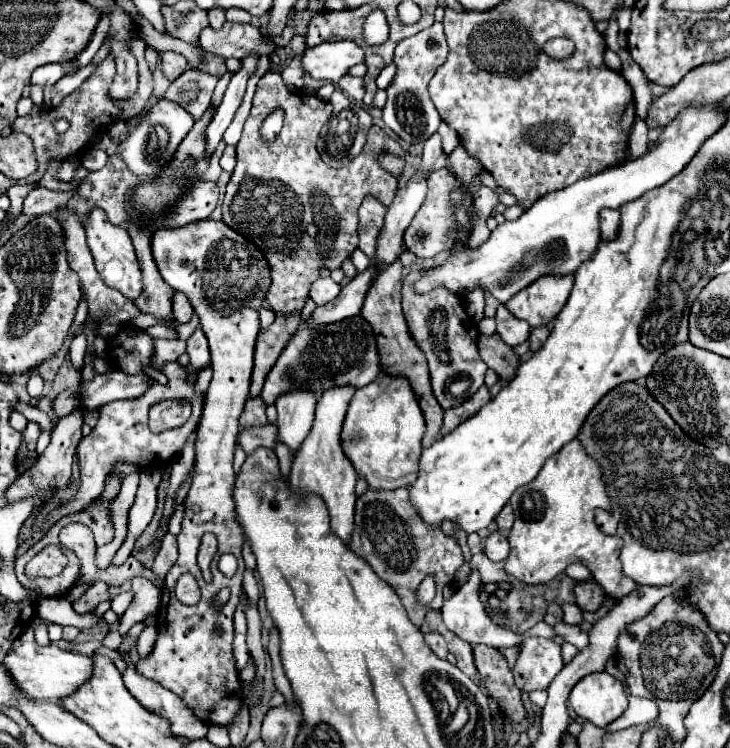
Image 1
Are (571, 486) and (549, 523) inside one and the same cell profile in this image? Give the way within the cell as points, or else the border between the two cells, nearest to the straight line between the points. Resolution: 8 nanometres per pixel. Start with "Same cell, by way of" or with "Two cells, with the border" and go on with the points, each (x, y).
Same cell, by way of (563, 506)

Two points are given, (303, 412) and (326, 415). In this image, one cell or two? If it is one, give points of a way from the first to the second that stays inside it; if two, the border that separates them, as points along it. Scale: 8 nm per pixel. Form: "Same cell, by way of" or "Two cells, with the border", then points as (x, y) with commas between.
Two cells, with the border (295, 454), (299, 451), (299, 448), (301, 447), (303, 440), (307, 437), (307, 434), (311, 431), (314, 422), (314, 415), (316, 412), (318, 397)

